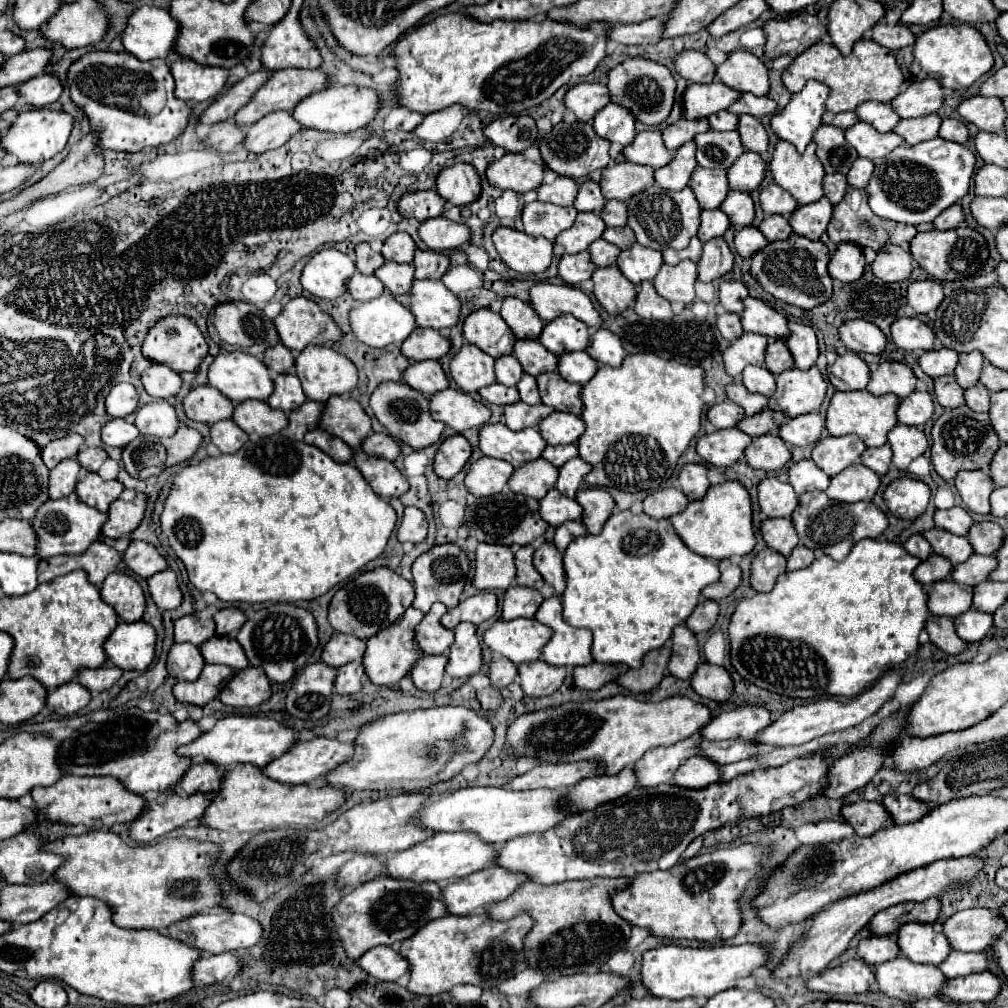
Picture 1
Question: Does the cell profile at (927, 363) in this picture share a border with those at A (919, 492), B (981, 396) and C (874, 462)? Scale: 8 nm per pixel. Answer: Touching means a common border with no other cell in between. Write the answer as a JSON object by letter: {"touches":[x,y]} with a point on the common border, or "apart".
{"A":"apart","B":"apart","C":"apart"}

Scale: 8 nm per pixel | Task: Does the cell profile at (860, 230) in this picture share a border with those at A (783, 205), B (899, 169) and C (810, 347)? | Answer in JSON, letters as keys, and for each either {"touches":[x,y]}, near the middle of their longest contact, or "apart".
{"A":"apart","B":{"touches":[880,216]},"C":"apart"}

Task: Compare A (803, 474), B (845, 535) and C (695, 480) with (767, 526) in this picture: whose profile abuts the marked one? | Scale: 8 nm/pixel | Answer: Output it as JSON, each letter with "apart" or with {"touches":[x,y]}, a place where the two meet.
{"A":"apart","B":{"touches":[795,529]},"C":"apart"}

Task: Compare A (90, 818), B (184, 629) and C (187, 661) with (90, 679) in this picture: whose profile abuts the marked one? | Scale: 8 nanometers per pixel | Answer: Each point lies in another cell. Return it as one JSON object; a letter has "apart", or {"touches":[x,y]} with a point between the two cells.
{"A":"apart","B":"apart","C":"apart"}

